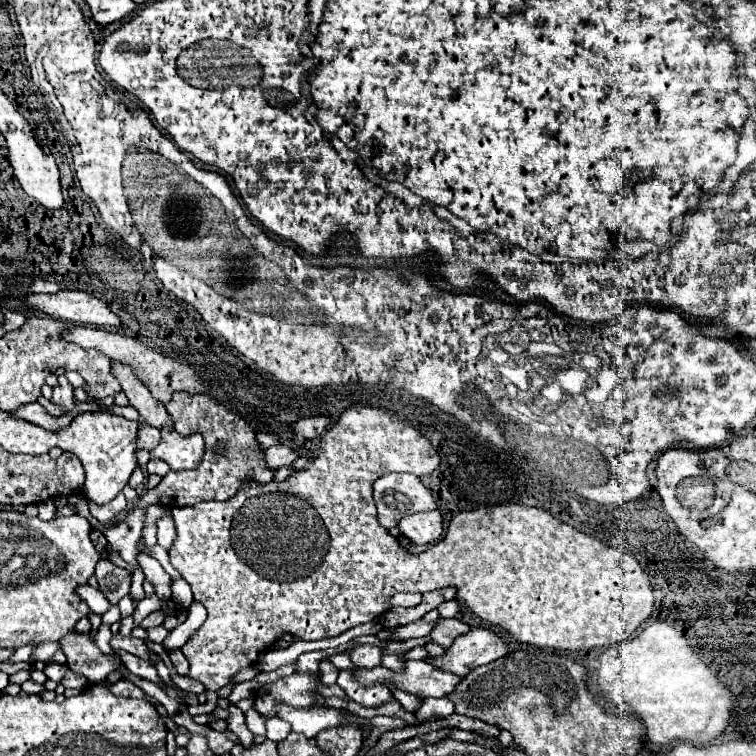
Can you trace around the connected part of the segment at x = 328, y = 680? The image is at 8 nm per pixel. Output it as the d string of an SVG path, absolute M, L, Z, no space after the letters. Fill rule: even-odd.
M328 659L320 662L319 671L321 672L321 681L323 681L323 684L333 685L336 683L339 673Z

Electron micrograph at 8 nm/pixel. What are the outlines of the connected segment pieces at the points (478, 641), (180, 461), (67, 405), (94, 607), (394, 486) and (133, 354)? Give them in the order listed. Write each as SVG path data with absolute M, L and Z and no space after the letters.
M472 628L468 634L458 636L444 656L432 658L432 664L464 678L474 668L490 664L506 654L508 646L500 636L486 628Z
M162 428L160 444L150 452L152 458L164 460L170 470L190 470L196 468L204 454L204 440L200 434L192 432L188 436L178 434L174 428Z
M60 376L60 378L58 378L58 384L54 386L52 402L64 406L66 412L70 412L70 410L74 408L74 388L72 388L70 382L66 380L66 376Z
M86 584L86 586L80 586L80 588L78 588L78 594L82 596L84 602L88 602L90 610L96 612L96 614L104 614L104 612L110 608L110 602L104 598L104 594L102 594L100 590L88 586L88 584Z
M386 474L374 484L378 520L384 528L394 528L404 516L436 510L430 490L414 474Z
M68 324L66 330L60 336L64 336L64 340L70 340L72 344L78 344L82 348L98 350L98 352L106 354L110 360L118 360L118 362L130 364L134 368L136 376L146 382L146 386L150 388L152 396L156 400L160 400L162 404L170 402L172 394L178 392L178 390L184 390L184 392L190 392L190 394L208 392L208 384L200 378L200 374L196 374L196 370L192 370L188 364L182 364L178 360L172 360L172 358L164 356L162 352L142 344L136 338L118 334L118 332L108 332L108 330L102 330L102 328L86 328L86 326L74 326L74 324Z

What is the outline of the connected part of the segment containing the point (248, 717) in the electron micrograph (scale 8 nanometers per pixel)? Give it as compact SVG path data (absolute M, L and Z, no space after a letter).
M250 708L248 712L245 714L245 722L248 727L248 729L254 734L254 735L265 735L266 734L266 727L264 718L258 714L254 710L254 708Z

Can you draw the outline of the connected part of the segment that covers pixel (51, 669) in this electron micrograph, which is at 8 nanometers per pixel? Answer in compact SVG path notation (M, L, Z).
M48 660L48 662L46 662L46 668L44 668L46 676L48 676L50 680L54 680L54 682L60 682L60 680L64 678L66 670L68 670L66 664L58 664L58 662L54 662L54 660Z

